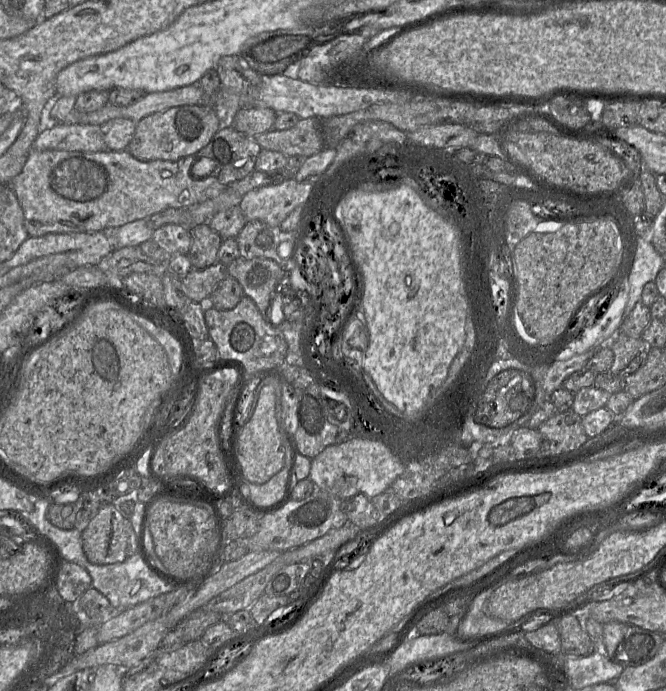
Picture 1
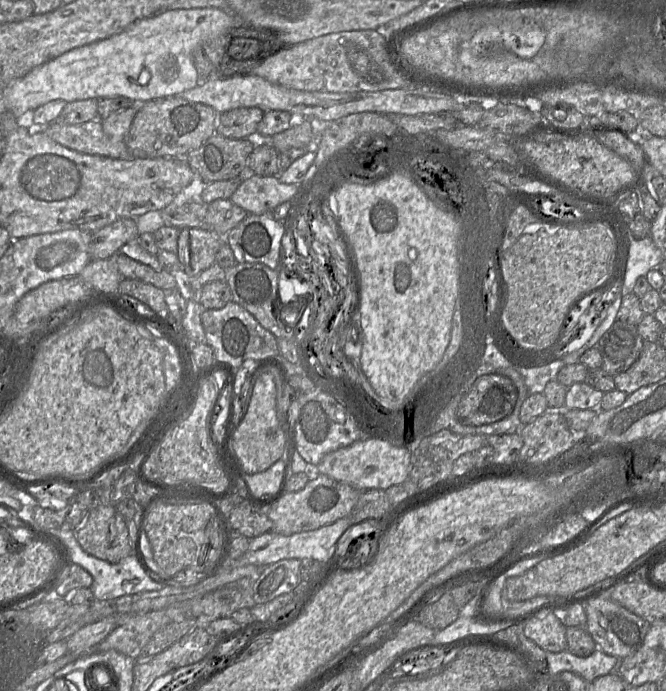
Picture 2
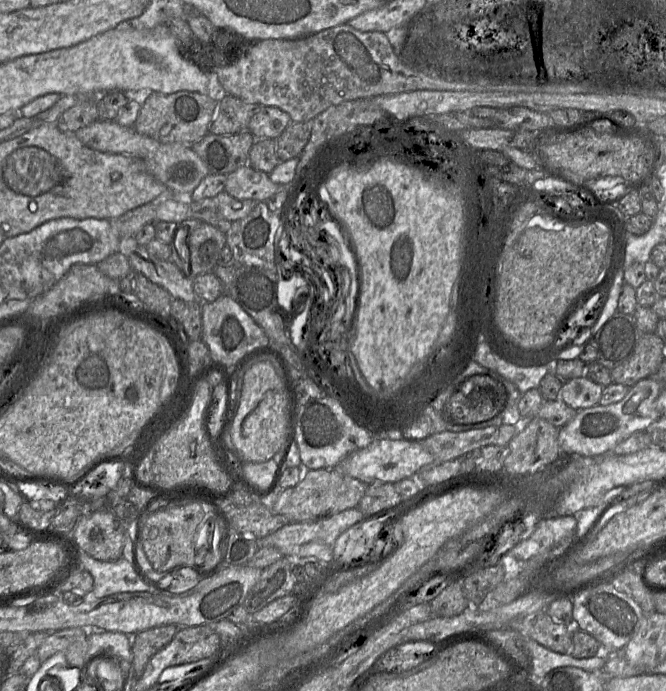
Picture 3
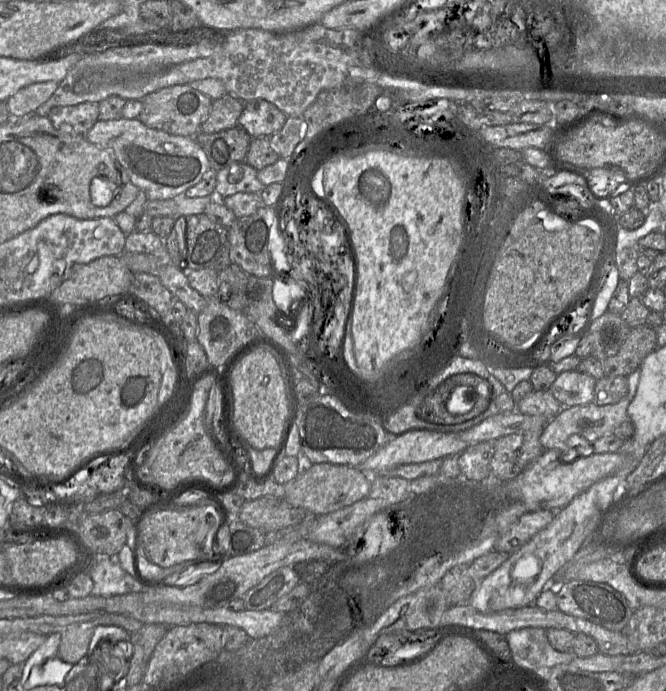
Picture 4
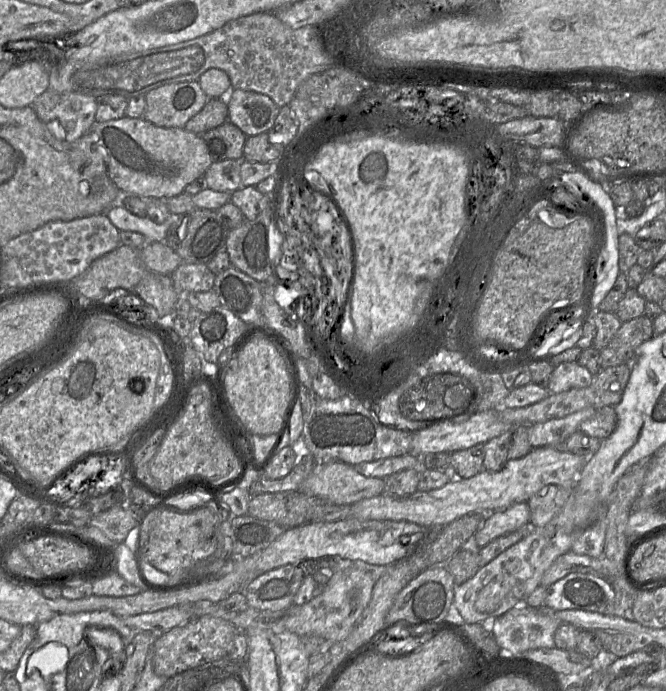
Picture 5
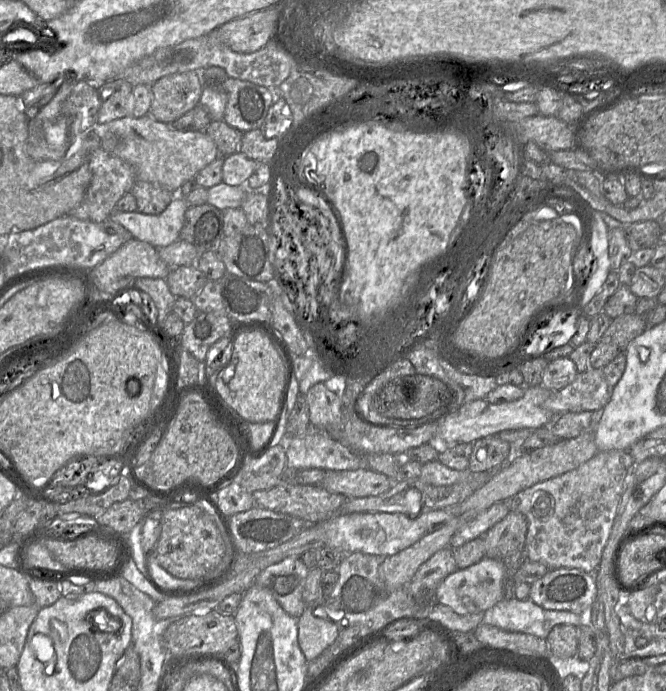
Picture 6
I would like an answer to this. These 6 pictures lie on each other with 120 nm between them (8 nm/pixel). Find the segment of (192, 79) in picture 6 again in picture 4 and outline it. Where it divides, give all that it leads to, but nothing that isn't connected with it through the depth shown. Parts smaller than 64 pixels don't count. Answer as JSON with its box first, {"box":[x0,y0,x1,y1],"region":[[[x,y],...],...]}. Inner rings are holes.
{"box":[138,84,213,137],"region":[[[178,84],[147,94],[138,119],[147,127],[161,130],[171,135],[194,137],[208,117],[213,100],[190,84]]]}

